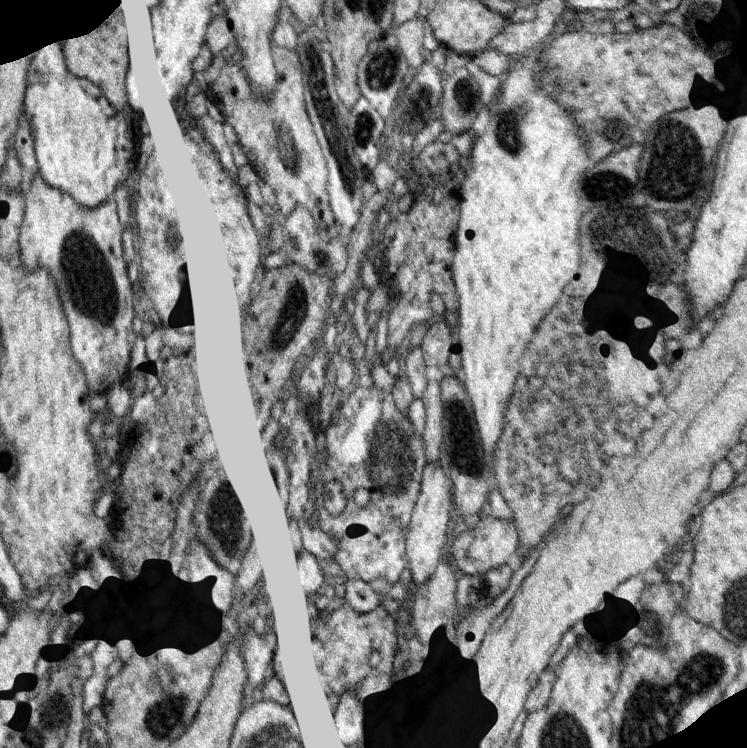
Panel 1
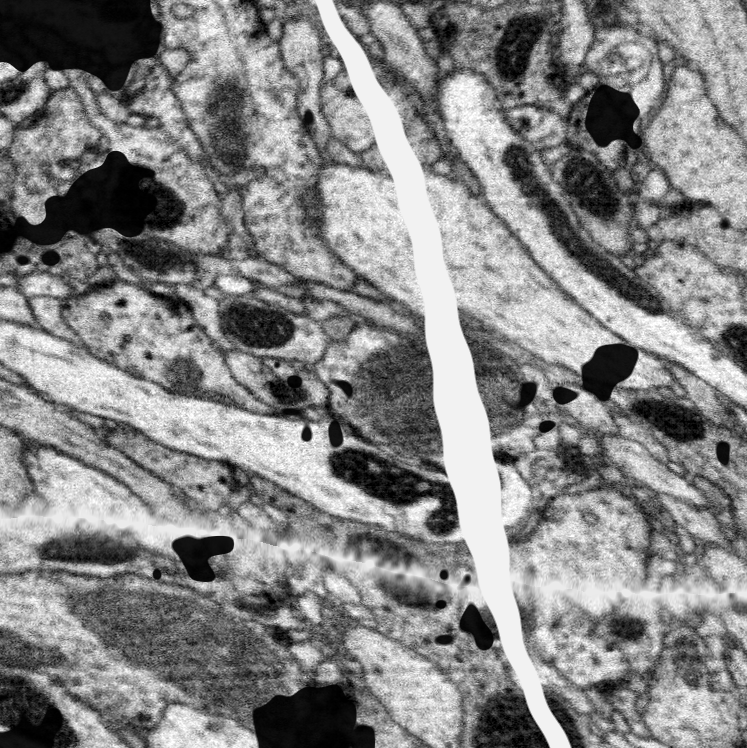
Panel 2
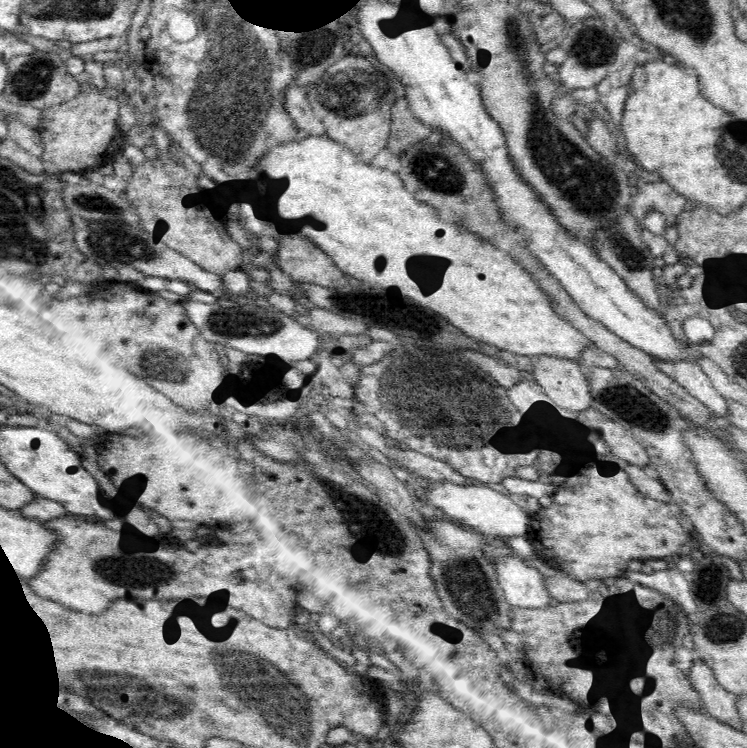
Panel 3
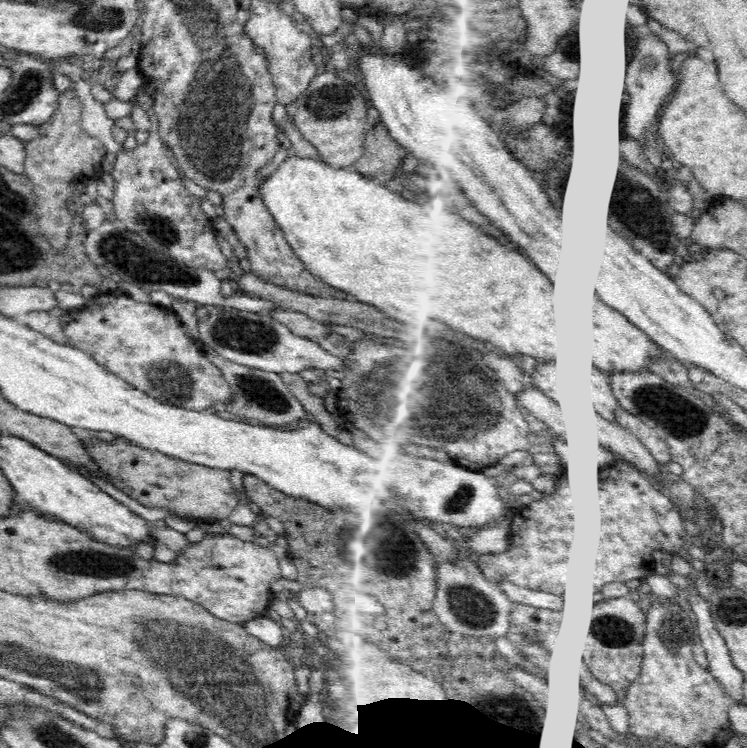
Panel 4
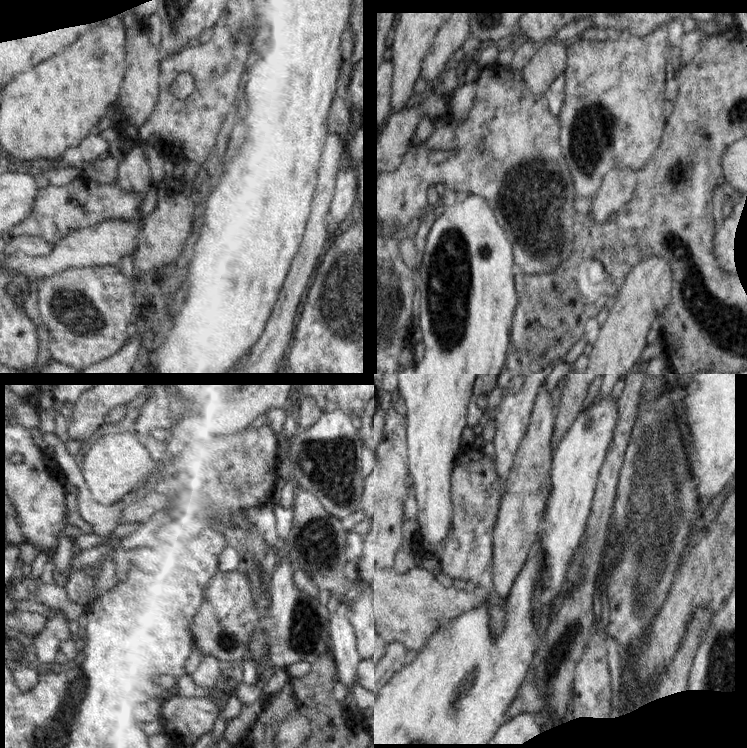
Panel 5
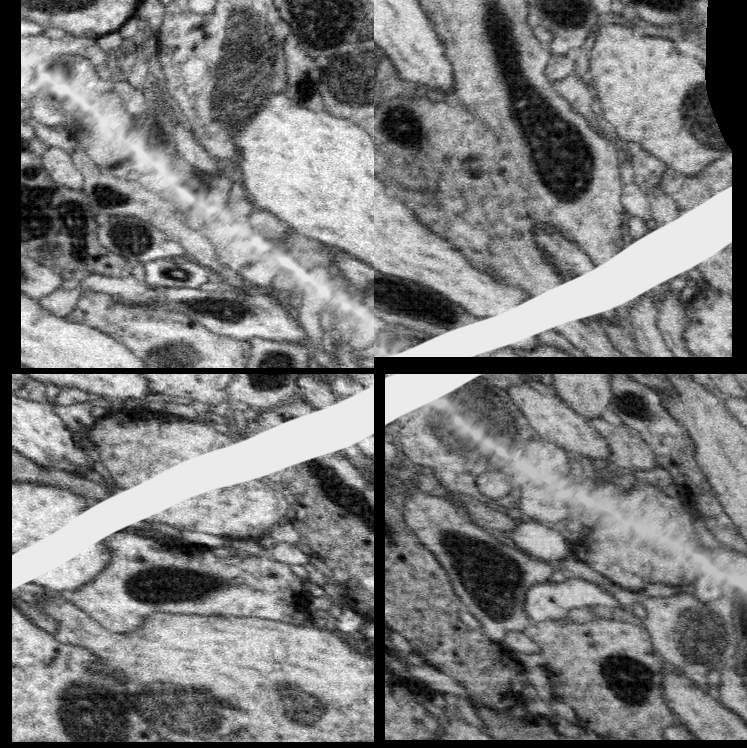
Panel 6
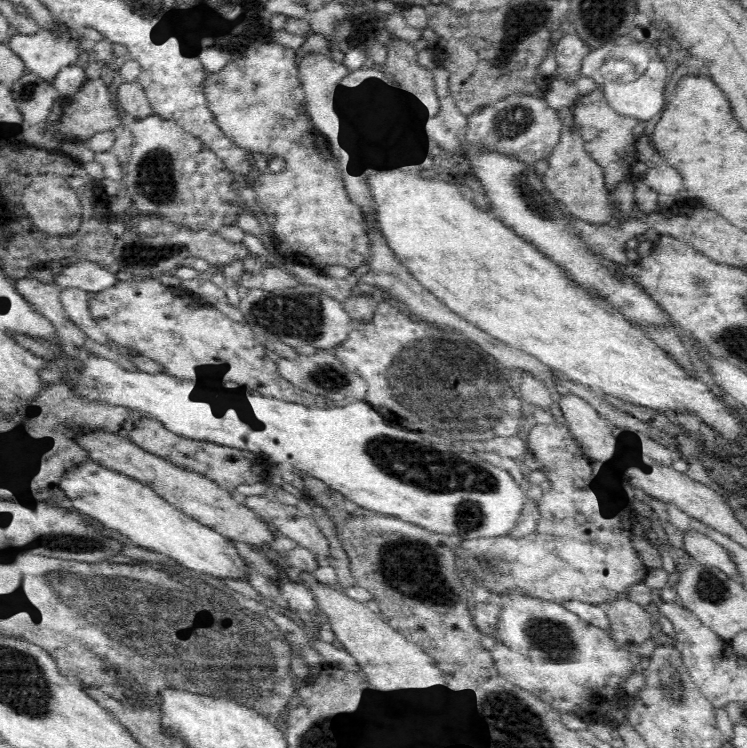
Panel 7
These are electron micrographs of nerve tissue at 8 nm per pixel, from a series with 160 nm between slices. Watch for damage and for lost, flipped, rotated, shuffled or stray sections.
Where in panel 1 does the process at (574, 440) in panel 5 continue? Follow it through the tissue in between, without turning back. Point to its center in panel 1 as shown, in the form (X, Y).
(178, 24)

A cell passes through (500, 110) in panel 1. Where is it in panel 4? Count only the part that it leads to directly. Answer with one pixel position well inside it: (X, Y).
(355, 234)

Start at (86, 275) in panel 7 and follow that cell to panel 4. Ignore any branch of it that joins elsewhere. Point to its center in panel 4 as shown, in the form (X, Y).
(14, 303)

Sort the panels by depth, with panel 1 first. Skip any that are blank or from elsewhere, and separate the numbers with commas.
1, 6, 3, 4, 2, 7, 5

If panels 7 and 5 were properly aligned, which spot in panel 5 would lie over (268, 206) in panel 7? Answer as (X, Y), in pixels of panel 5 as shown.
(242, 520)

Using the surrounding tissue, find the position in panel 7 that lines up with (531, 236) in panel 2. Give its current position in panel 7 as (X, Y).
(529, 240)

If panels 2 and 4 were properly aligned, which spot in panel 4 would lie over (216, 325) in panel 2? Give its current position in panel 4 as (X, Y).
(213, 330)

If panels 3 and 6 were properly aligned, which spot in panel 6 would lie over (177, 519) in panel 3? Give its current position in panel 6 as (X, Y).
(194, 525)

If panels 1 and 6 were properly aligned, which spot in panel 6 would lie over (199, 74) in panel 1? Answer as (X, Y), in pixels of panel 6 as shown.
(38, 405)

